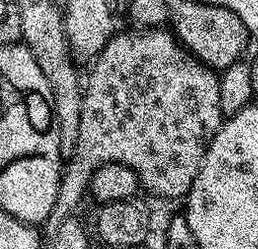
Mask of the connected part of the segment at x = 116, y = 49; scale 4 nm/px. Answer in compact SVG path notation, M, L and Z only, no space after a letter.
M131 28L114 34L91 62L92 70L86 73L82 85L84 98L78 123L76 153L63 162L58 199L54 199L54 211L50 211L46 222L49 230L54 231L66 218L77 212L80 200L88 193L88 184L94 171L106 163L120 163L130 167L130 171L138 175L140 188L145 194L187 198L194 183L194 175L198 175L202 167L208 144L225 120L218 103L220 79L217 70L202 64L167 28Z

